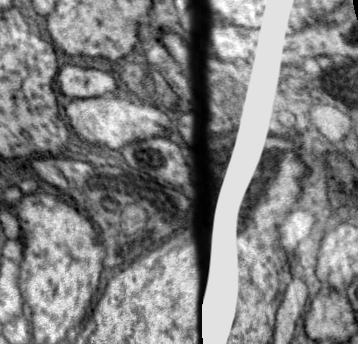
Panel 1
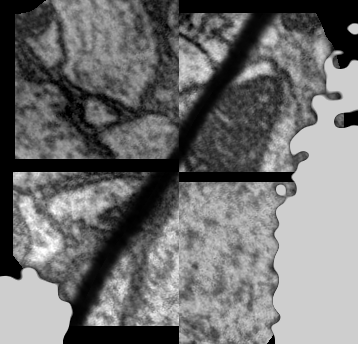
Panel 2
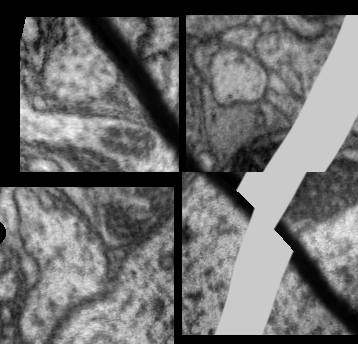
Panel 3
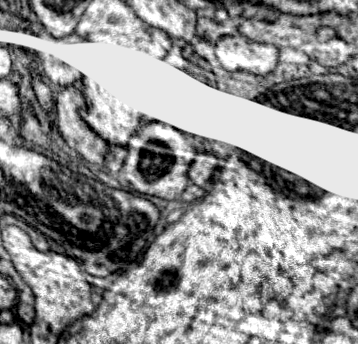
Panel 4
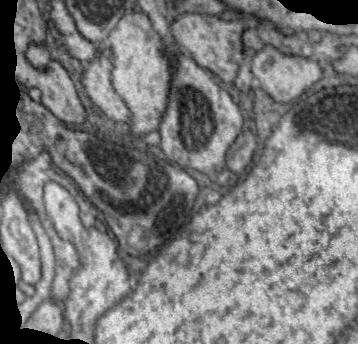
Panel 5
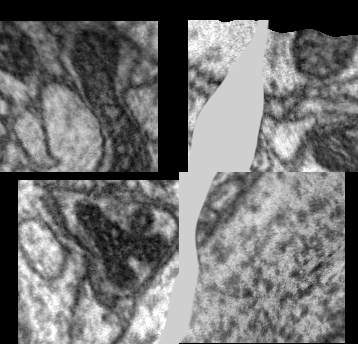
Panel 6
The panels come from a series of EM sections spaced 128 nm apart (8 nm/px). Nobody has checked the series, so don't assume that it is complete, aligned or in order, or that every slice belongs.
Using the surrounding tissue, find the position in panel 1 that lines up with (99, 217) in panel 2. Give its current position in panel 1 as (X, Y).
(47, 190)

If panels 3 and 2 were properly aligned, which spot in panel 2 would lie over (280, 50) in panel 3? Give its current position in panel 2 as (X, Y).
(218, 31)

